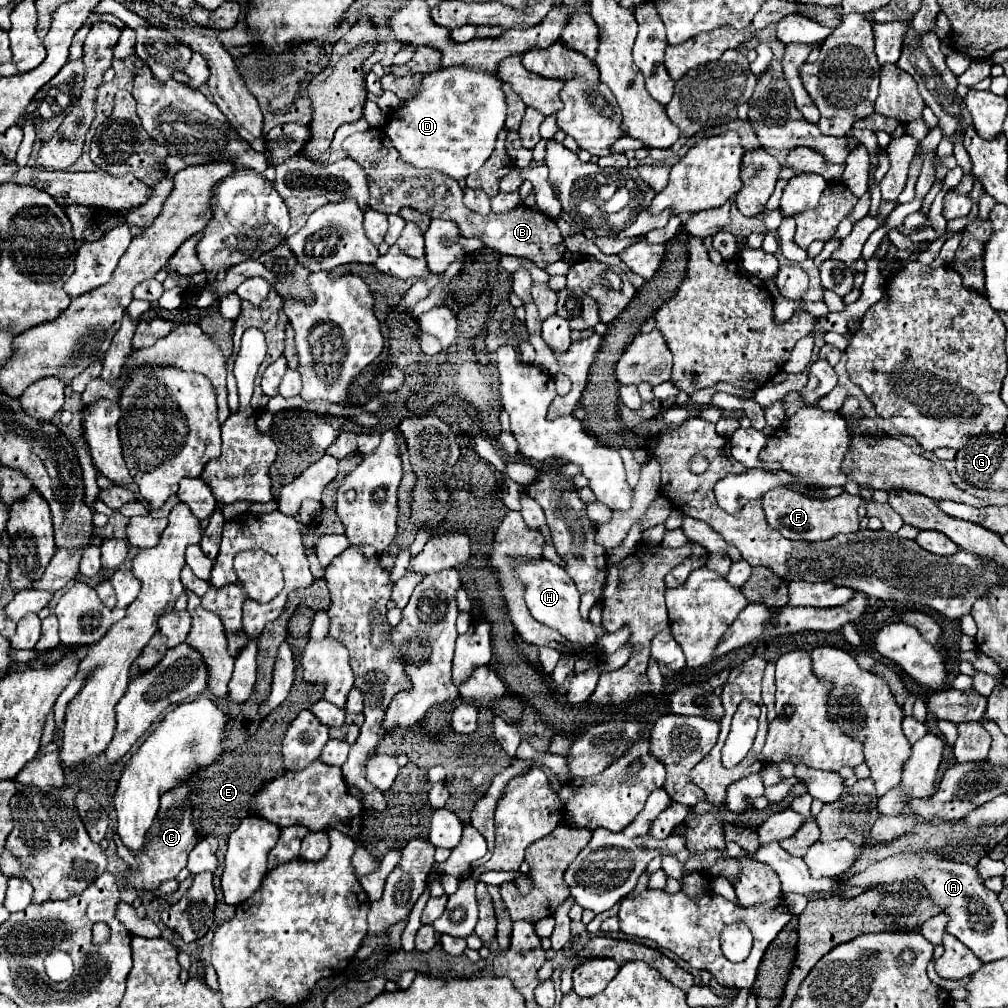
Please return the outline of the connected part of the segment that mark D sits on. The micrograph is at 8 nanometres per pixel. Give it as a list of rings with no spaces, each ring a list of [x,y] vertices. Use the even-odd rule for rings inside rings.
[[[458,65],[426,73],[416,87],[416,95],[404,99],[388,115],[384,133],[406,163],[418,169],[436,169],[452,179],[464,179],[486,163],[504,121],[502,81],[496,75]]]

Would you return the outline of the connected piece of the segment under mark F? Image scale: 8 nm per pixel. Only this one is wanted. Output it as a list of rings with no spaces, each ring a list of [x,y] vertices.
[[[772,489],[772,493],[766,493],[762,497],[762,507],[766,513],[766,521],[782,533],[786,539],[802,539],[802,541],[824,541],[838,533],[854,533],[860,527],[858,521],[858,507],[864,503],[862,497],[842,493],[838,497],[820,501],[810,499],[802,493],[790,491],[790,489]]]

